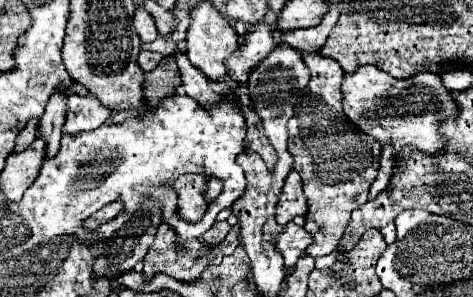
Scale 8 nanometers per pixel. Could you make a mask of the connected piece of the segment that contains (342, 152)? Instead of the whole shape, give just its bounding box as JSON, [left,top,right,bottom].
[289,54,381,258]

